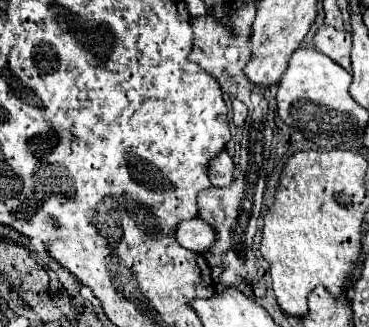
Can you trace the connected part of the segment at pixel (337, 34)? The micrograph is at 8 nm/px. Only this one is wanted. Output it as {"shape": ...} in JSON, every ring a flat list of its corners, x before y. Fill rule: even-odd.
{"shape":[[321,25,313,39,317,51,331,57,345,69,351,69,349,53,351,53,351,33,345,29,335,29,329,25]]}

